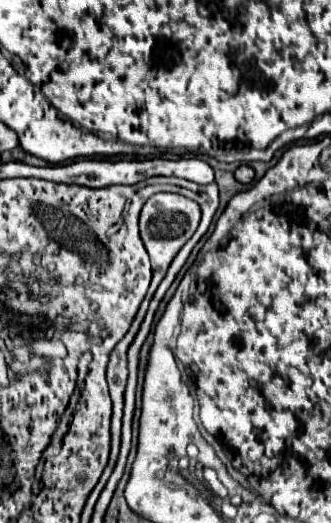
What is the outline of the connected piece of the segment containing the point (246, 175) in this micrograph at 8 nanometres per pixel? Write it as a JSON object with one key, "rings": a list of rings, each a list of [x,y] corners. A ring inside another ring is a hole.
{"rings":[[[240,165],[240,167],[234,171],[234,179],[240,181],[240,183],[244,183],[244,185],[248,185],[248,183],[252,183],[252,179],[254,179],[254,169],[248,167],[248,165]]]}

